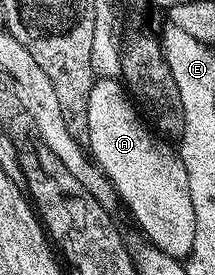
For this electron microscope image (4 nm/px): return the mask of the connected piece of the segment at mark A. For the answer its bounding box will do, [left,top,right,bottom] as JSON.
[87,77,195,258]

